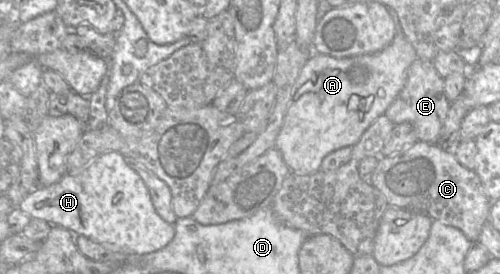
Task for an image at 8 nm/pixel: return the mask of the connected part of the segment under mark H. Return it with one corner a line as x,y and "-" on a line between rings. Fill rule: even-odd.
117,152
103,153
77,175
65,174
59,182
39,187
18,208
32,219
61,226
74,235
85,236
110,251
128,256
158,251
175,236
174,226
156,212
140,176

